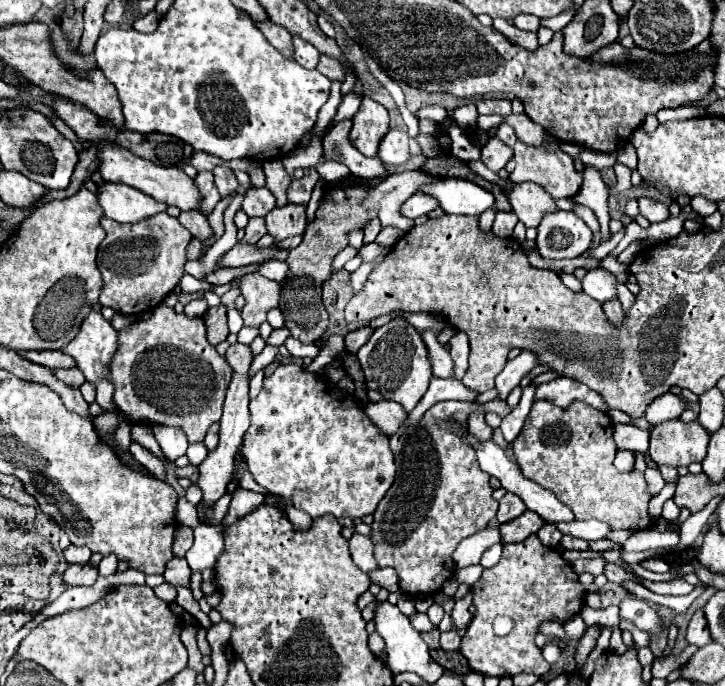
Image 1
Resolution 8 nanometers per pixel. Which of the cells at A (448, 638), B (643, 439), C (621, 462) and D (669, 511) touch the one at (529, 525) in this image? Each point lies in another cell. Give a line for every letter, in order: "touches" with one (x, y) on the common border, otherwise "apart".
A: apart
B: apart
C: apart
D: apart

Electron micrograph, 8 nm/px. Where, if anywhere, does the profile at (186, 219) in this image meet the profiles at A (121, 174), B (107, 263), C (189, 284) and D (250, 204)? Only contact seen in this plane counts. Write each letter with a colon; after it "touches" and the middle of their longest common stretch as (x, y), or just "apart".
A: touches (189, 210)
B: touches (184, 227)
C: apart
D: apart

